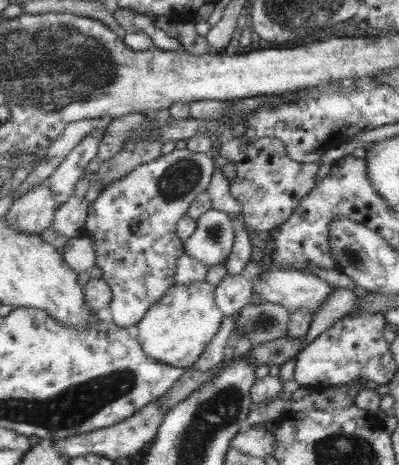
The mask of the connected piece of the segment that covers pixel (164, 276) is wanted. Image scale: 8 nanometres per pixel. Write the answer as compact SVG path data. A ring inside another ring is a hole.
M188 146L174 149L155 161L136 166L132 173L104 188L96 201L89 204L83 234L88 233L94 237L97 266L103 272L103 280L110 284L114 292L113 302L106 314L119 328L138 326L147 317L147 312L152 306L155 306L172 286L178 284L175 280L177 267L185 250L177 228L184 215L189 212L192 201L208 190L214 172L216 172L216 162L211 152L196 152Z

